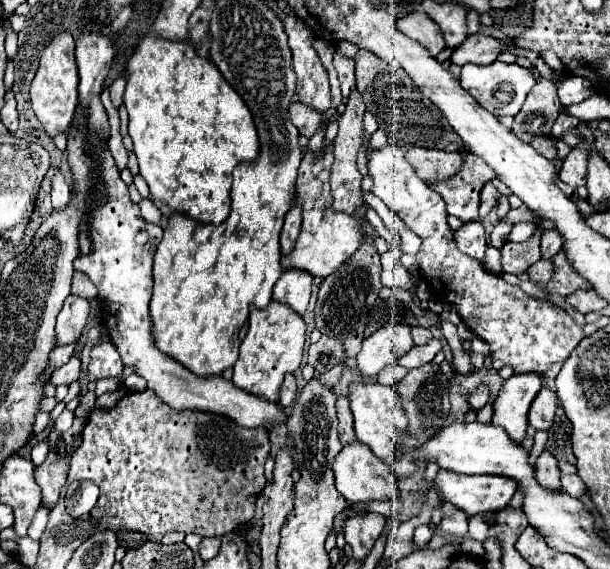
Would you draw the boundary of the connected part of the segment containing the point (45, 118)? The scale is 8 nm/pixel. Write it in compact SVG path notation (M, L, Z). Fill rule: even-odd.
M70 32L58 34L54 42L42 52L40 56L40 68L30 84L30 102L36 118L42 122L48 136L58 136L62 132L68 132L74 110L78 106L78 66L74 56L74 36Z

